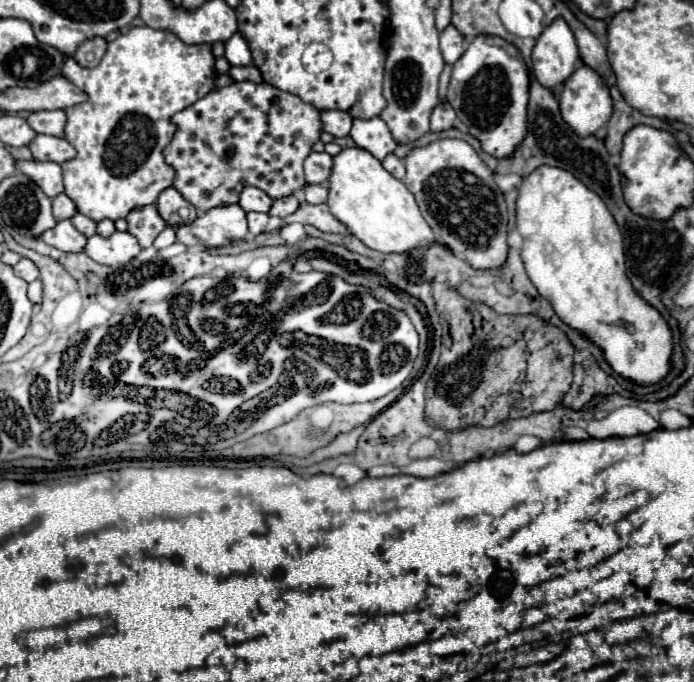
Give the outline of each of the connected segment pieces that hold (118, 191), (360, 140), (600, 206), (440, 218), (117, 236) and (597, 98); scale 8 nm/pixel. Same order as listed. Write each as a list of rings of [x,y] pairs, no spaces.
[[[147,25],[131,27],[109,43],[107,53],[97,67],[81,67],[73,57],[67,57],[61,75],[87,95],[85,103],[65,109],[65,139],[77,149],[77,155],[61,165],[65,193],[75,201],[79,213],[87,215],[95,223],[103,219],[117,221],[127,217],[133,207],[157,201],[159,193],[173,185],[173,167],[165,163],[163,155],[175,135],[171,117],[217,89],[215,55],[211,45],[187,45],[177,39],[177,35],[151,29]]]
[[[381,117],[373,119],[353,119],[353,127],[349,131],[349,137],[363,149],[367,149],[373,157],[379,161],[385,159],[385,155],[393,153],[397,147],[397,141],[393,139],[389,127]]]
[[[541,165],[521,179],[515,211],[517,231],[523,237],[521,257],[525,271],[541,297],[553,305],[555,313],[569,327],[585,333],[595,345],[599,345],[605,353],[605,359],[619,375],[639,385],[651,385],[663,379],[669,371],[669,357],[673,351],[671,331],[659,311],[647,305],[633,291],[631,281],[625,275],[623,239],[603,199],[589,191],[573,173],[559,167]]]
[[[439,139],[425,147],[415,147],[405,157],[407,175],[403,183],[415,195],[415,201],[431,227],[437,241],[449,245],[453,251],[465,255],[471,267],[475,269],[497,269],[507,259],[507,207],[501,189],[493,179],[493,171],[481,161],[475,149],[461,139]]]
[[[115,231],[111,237],[101,237],[95,233],[87,239],[87,245],[83,247],[83,251],[97,263],[113,267],[113,265],[129,263],[141,251],[141,245],[127,231],[123,233]]]
[[[587,65],[577,67],[573,71],[573,75],[569,75],[569,79],[563,83],[561,95],[559,95],[559,105],[561,105],[561,117],[581,137],[597,133],[597,129],[607,125],[607,121],[613,113],[613,103],[611,103],[609,89],[607,89],[605,81]]]

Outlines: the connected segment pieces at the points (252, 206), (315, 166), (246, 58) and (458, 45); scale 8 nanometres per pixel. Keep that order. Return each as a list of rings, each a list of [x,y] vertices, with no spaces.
[[[245,187],[245,191],[241,191],[241,199],[239,205],[245,211],[261,211],[267,213],[271,207],[273,199],[269,199],[269,195],[265,195],[265,191],[261,191],[259,187]]]
[[[311,151],[303,163],[303,169],[307,183],[325,183],[331,171],[331,155],[327,155],[325,151],[323,153]]]
[[[237,31],[237,35],[233,35],[233,39],[229,39],[225,43],[225,57],[231,65],[251,65],[251,51],[247,47],[247,41],[243,39],[243,35]]]
[[[445,27],[445,31],[441,31],[441,53],[445,63],[455,63],[465,51],[465,37],[453,27]]]

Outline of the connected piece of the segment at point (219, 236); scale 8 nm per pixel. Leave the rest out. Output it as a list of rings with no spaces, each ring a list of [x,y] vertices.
[[[239,205],[213,207],[193,223],[175,227],[177,241],[187,247],[223,247],[239,243],[247,237],[247,215]]]

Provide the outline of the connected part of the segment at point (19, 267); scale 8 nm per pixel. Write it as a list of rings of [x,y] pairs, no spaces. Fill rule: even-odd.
[[[21,259],[15,267],[15,275],[19,275],[21,279],[25,279],[27,283],[31,283],[31,281],[35,281],[37,277],[39,277],[39,271],[37,271],[37,265],[33,263],[33,261],[29,261],[29,259]]]

